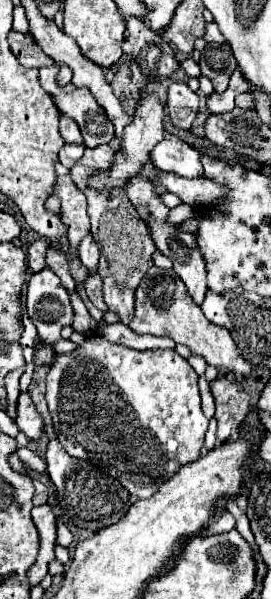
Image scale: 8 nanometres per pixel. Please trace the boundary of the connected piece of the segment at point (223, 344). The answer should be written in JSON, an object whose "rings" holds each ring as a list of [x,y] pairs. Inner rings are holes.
{"rings":[[[153,266],[145,272],[143,280],[135,290],[135,314],[129,322],[129,328],[137,334],[169,336],[177,344],[187,346],[193,354],[203,356],[207,364],[219,366],[223,374],[237,372],[241,376],[247,376],[251,372],[251,364],[239,354],[229,330],[215,326],[203,316],[201,308],[193,302],[193,298],[189,298],[185,284],[181,282],[181,278],[177,278],[175,270],[163,270]]]}

